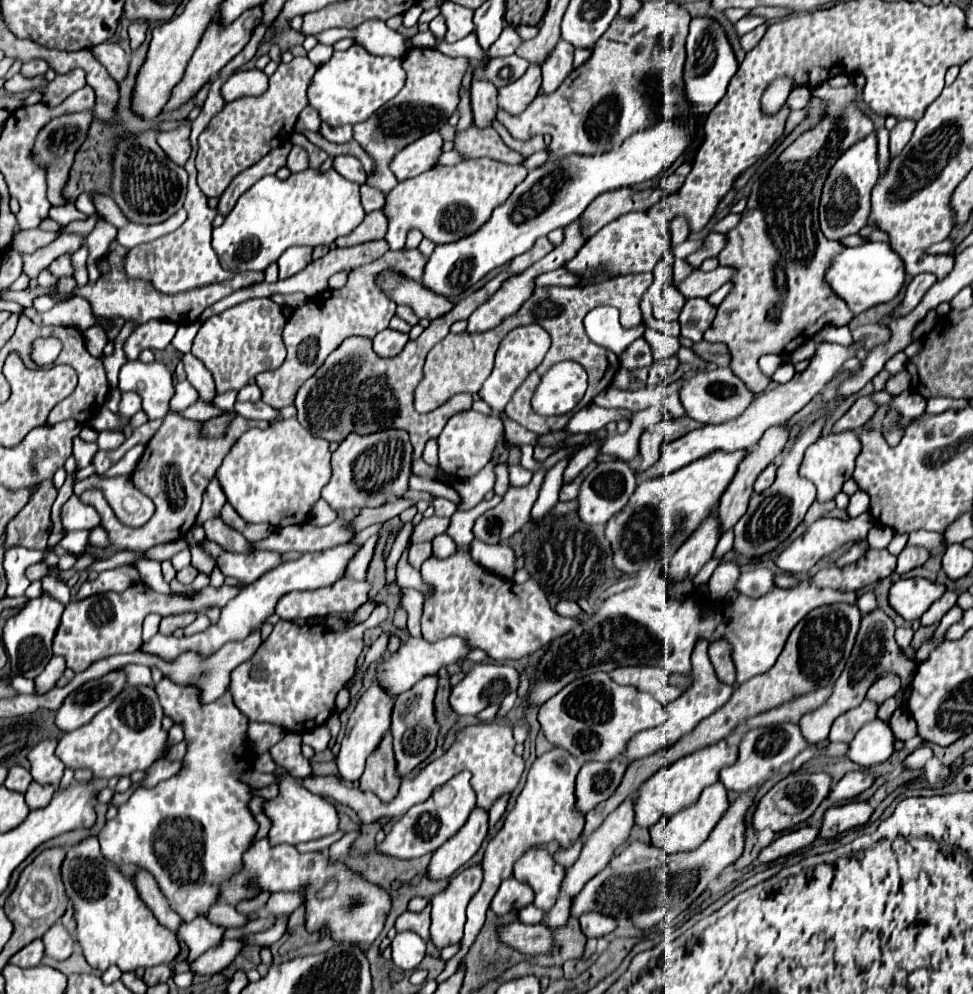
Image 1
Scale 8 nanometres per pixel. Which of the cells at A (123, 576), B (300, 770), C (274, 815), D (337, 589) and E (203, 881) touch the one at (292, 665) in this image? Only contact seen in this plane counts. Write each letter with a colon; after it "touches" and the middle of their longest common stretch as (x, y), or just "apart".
A: apart
B: touches (295, 732)
C: apart
D: touches (286, 620)
E: touches (236, 706)

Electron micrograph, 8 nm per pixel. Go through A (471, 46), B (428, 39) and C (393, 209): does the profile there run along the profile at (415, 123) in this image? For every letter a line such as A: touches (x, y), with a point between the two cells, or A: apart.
A: touches (450, 55)
B: touches (424, 48)
C: touches (392, 189)

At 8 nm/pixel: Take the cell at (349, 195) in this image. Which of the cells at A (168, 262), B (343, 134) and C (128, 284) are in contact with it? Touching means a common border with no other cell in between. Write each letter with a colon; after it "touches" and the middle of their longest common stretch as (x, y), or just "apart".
A: touches (217, 256)
B: apart
C: touches (249, 270)

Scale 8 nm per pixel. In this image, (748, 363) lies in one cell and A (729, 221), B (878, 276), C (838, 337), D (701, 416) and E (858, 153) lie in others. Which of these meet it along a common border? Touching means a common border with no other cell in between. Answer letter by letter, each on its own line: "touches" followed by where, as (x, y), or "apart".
A: touches (735, 225)
B: touches (831, 289)
C: touches (840, 327)
D: touches (741, 381)
E: touches (842, 153)

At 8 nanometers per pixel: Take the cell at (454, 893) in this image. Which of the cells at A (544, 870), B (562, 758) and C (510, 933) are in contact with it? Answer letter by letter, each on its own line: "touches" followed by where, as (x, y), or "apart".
A: apart
B: touches (470, 900)
C: apart

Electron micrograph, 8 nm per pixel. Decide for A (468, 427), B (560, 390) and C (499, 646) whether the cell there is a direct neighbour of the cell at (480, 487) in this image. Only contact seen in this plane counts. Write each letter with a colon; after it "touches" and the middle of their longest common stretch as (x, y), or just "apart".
A: touches (474, 474)
B: apart
C: touches (471, 507)

